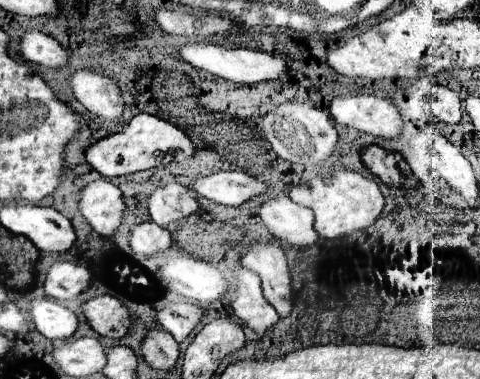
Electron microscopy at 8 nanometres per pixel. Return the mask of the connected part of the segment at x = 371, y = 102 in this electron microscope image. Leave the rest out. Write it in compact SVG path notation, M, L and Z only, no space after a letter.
M373 94L337 96L333 98L329 112L337 124L385 140L395 140L403 130L399 110L389 100Z

